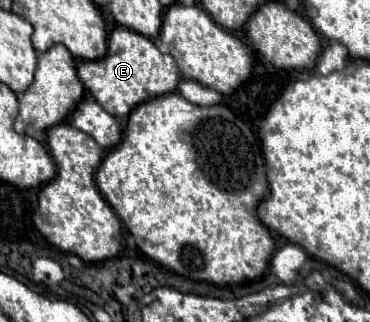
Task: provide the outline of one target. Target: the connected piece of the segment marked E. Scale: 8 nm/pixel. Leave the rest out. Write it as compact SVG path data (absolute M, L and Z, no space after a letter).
M121 26L111 32L107 56L103 60L79 62L77 72L85 88L113 116L127 116L143 100L175 92L179 80L177 62L173 56L161 54L147 36Z

